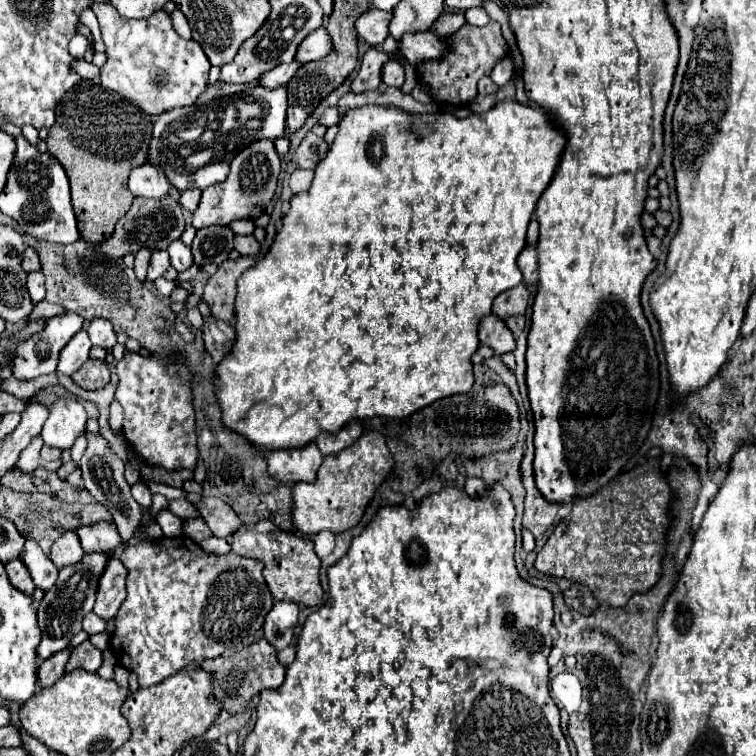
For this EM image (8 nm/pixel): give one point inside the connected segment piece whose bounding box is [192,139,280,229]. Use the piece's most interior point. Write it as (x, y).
(248, 189)

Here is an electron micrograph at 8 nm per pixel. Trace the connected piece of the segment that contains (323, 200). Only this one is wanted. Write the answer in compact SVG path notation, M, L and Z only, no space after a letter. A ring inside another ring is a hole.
M504 99L490 111L464 119L456 119L448 113L410 117L396 107L368 105L348 111L348 115L338 123L338 129L340 131L332 143L332 149L316 167L312 187L306 193L292 197L290 211L282 217L282 229L276 233L270 249L238 279L234 307L236 341L230 353L224 355L224 359L214 367L218 381L216 399L222 409L224 427L242 435L260 455L264 455L266 449L302 449L316 441L316 435L322 431L332 433L352 419L378 416L402 419L438 399L468 393L472 389L474 373L470 357L480 345L478 323L490 313L496 295L522 283L516 257L526 245L530 215L534 213L536 201L556 171L560 151L564 151L566 141L544 109L520 105L514 99ZM408 125L414 125L414 131L408 131Z

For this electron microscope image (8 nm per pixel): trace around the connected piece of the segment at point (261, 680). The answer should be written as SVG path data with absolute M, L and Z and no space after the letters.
M260 639L234 655L206 659L200 663L200 667L204 667L214 675L214 697L222 703L224 711L230 711L230 713L242 713L262 689L280 687L286 677L286 665L278 661L276 649L270 643L266 643L266 639Z

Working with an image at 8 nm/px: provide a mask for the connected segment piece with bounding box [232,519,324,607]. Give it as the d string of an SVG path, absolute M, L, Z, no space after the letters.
M262 519L256 525L242 525L234 533L232 551L264 563L264 579L276 601L294 601L304 607L314 607L320 603L324 595L320 585L320 559L314 553L314 543L310 539L280 531L270 519Z

